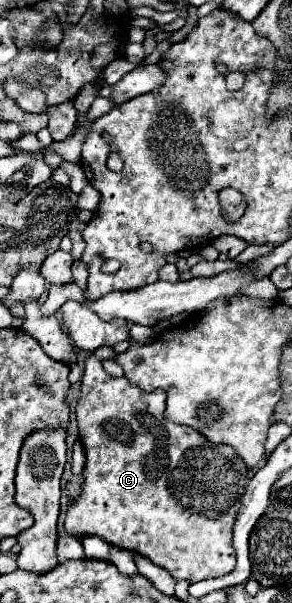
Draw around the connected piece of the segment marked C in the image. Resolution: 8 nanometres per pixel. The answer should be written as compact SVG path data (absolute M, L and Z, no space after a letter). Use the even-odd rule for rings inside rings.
M90 355L86 359L86 367L84 367L84 375L82 375L82 395L78 399L78 405L76 405L76 421L78 421L78 429L80 429L80 439L82 439L82 445L84 445L84 453L86 453L86 467L84 467L84 483L82 483L82 493L80 497L76 499L74 505L70 505L68 513L66 513L66 531L74 537L80 537L80 535L96 535L96 537L102 537L104 541L108 541L110 545L116 545L116 547L122 547L122 549L128 549L128 551L134 551L134 553L140 553L144 557L148 557L150 561L154 561L156 565L164 567L176 581L190 581L190 583L196 583L196 581L202 581L202 579L210 579L210 577L220 577L220 575L226 575L234 569L236 565L236 555L234 555L234 549L232 549L232 525L238 517L238 509L240 509L240 499L246 491L246 485L248 485L248 467L244 465L244 461L234 453L232 447L228 445L214 445L210 443L206 437L202 437L198 431L190 429L190 427L184 427L184 425L176 425L176 423L170 423L166 417L164 417L164 409L166 409L166 391L158 389L158 391L152 391L152 393L144 393L142 389L138 389L136 385L132 385L130 381L126 381L124 377L120 379L114 379L110 375L104 373L102 369L102 363ZM208 467L214 467L212 471L214 473L208 473L204 475L204 479L210 479L206 485L200 483L196 479L196 469L198 473L202 473L202 469Z

